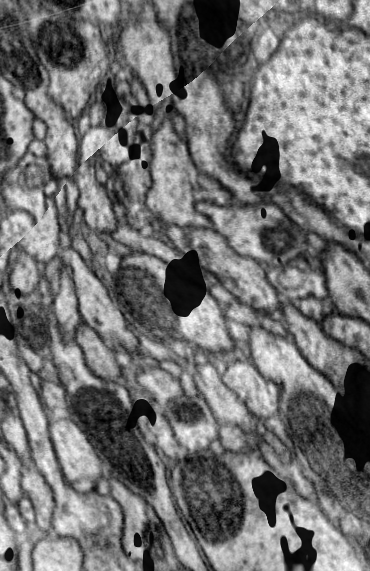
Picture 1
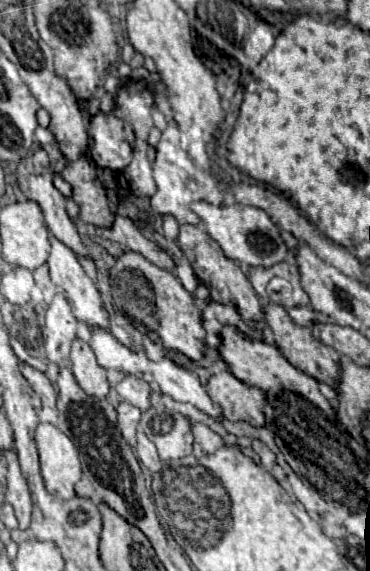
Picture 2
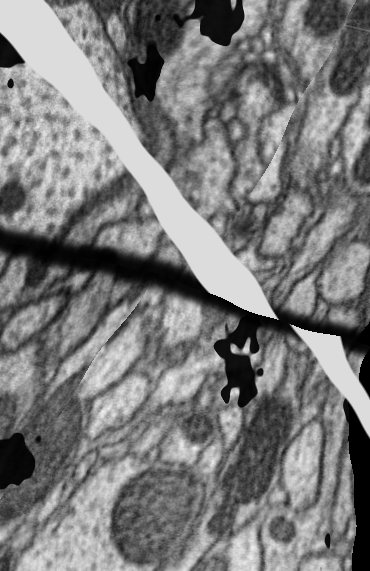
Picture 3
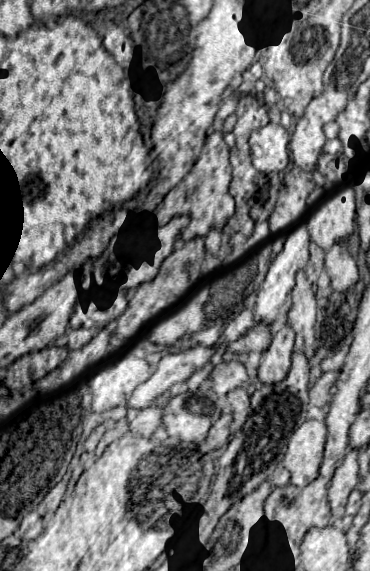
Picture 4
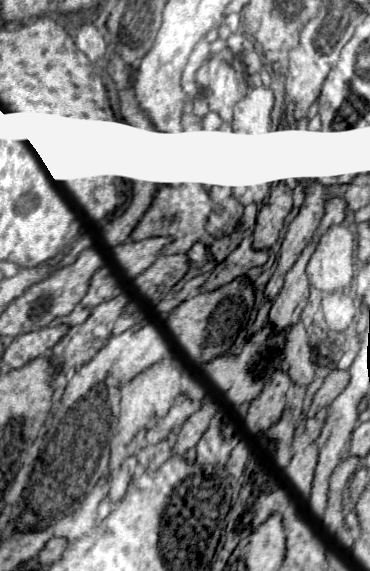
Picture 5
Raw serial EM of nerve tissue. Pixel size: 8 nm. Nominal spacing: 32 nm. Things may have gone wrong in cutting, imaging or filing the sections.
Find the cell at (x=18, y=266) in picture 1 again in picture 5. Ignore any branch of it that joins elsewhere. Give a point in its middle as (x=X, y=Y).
(x=337, y=309)

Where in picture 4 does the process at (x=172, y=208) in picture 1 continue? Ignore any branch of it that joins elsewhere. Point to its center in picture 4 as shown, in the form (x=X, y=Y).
(x=203, y=191)

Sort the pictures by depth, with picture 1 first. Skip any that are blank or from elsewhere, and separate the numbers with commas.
1, 4, 2, 3, 5

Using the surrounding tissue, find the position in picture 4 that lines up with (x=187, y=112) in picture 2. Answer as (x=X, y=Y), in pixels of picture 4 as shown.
(x=196, y=120)

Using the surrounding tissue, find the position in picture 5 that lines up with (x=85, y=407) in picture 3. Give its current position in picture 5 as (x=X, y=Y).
(x=115, y=396)

